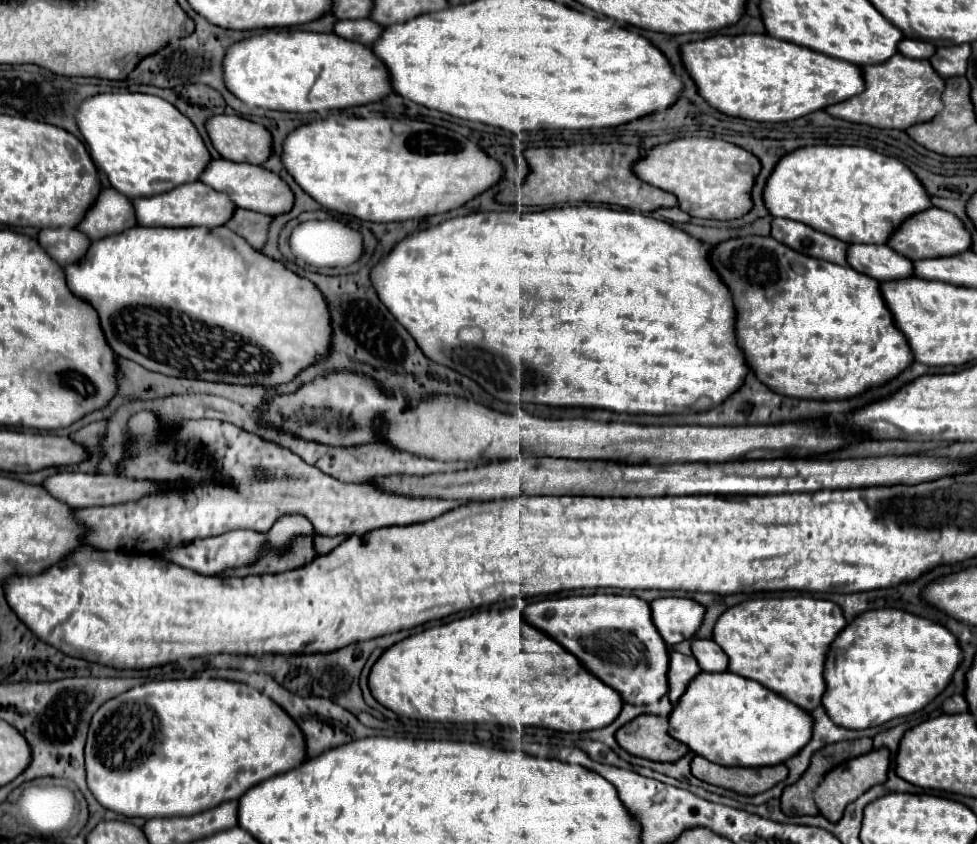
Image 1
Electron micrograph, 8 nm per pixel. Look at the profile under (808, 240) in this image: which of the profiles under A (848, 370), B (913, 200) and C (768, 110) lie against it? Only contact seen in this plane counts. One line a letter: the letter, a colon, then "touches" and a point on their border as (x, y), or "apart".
A: touches (805, 254)
B: touches (813, 227)
C: apart

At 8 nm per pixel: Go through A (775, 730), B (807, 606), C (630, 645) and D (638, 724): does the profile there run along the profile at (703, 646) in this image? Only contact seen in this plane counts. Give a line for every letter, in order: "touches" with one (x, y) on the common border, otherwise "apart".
A: touches (715, 672)
B: touches (723, 651)
C: apart
D: apart

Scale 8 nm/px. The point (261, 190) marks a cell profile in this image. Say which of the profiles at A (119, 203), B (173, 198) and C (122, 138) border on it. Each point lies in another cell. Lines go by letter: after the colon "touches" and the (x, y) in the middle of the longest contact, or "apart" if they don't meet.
A: apart
B: touches (218, 192)
C: touches (203, 168)

